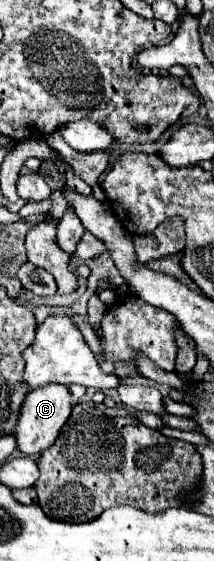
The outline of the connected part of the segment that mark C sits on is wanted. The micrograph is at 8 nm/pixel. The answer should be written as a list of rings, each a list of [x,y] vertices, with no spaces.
[[[44,385],[38,387],[34,391],[30,391],[24,399],[20,417],[18,417],[18,425],[16,425],[16,441],[18,441],[18,449],[32,457],[32,455],[40,455],[42,451],[46,451],[58,437],[62,425],[68,421],[72,411],[72,395],[70,389],[64,385]]]

